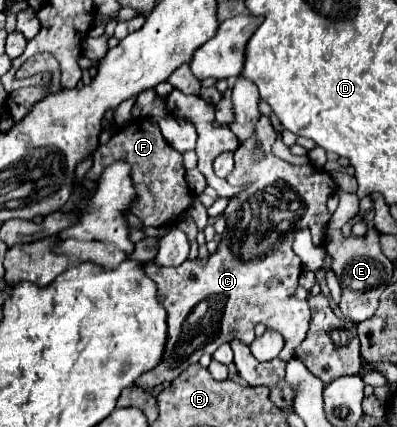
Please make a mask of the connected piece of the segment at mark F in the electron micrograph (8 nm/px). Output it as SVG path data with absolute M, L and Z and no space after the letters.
M132 120L118 134L110 138L108 144L100 146L94 154L94 164L86 172L88 180L98 180L106 166L114 164L114 160L126 160L132 166L132 184L136 190L136 198L130 206L132 214L136 214L144 226L164 226L176 222L176 218L190 204L190 188L184 178L182 156L176 156L176 150L168 146L158 126L146 120Z

